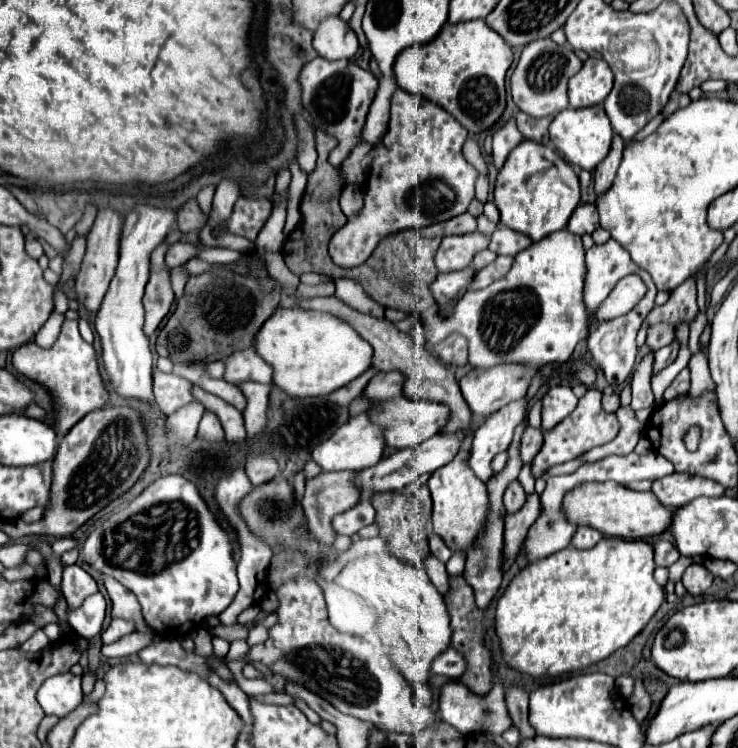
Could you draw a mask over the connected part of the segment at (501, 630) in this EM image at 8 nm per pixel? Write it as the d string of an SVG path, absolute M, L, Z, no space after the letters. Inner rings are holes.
M603 538L595 548L559 550L539 562L525 566L505 588L495 610L495 632L501 642L503 660L509 668L533 678L555 678L579 672L615 650L627 646L653 618L665 600L663 588L653 580L653 552L643 540Z

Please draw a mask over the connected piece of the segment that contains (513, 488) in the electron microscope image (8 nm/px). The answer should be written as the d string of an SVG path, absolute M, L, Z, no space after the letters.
M513 480L507 486L505 496L503 496L503 502L505 502L505 508L507 508L509 514L511 512L517 512L523 506L523 502L525 502L525 490L523 490L523 486L521 486L519 480Z

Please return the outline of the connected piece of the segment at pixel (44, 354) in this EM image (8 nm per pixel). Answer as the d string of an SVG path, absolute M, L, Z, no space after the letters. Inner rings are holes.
M65 320L61 326L61 334L53 348L43 350L35 342L29 342L15 350L13 354L13 366L23 376L37 380L45 384L53 396L55 396L55 412L53 412L53 426L57 430L57 436L63 438L63 434L75 426L85 414L101 408L107 404L107 390L103 386L103 380L99 376L97 356L95 348L87 344L77 330L77 320Z

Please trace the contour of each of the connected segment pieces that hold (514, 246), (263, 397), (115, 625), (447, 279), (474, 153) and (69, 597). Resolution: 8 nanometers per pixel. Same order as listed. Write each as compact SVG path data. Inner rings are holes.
M499 226L489 242L489 250L495 254L505 254L505 256L515 256L517 252L521 252L523 248L531 246L533 240L519 234L519 232L511 232L505 226Z
M241 382L239 390L247 398L247 408L243 410L247 436L259 438L263 428L267 426L267 398L269 398L269 392L271 392L271 384Z
M111 620L109 628L101 634L101 642L103 644L111 644L111 642L115 642L117 638L121 638L121 636L125 636L129 632L133 632L129 622L125 622L125 620Z
M463 268L463 270L457 270L457 272L439 274L439 276L429 284L429 290L431 290L433 298L435 298L439 304L447 304L447 302L459 292L459 288L463 288L463 286L469 284L471 276L473 276L473 268Z
M469 137L463 146L463 155L466 160L473 165L473 167L479 172L483 173L487 178L489 178L489 172L487 164L482 155L481 149L479 148L477 142L474 138Z
M73 564L63 568L63 582L61 582L63 596L71 608L77 608L89 594L97 592L97 582L89 572L81 566Z

